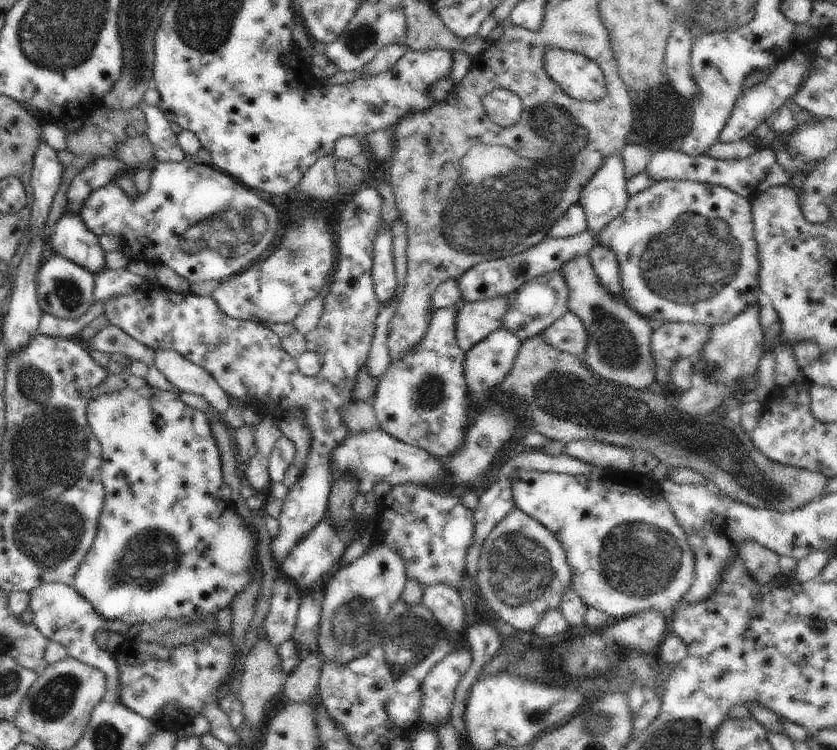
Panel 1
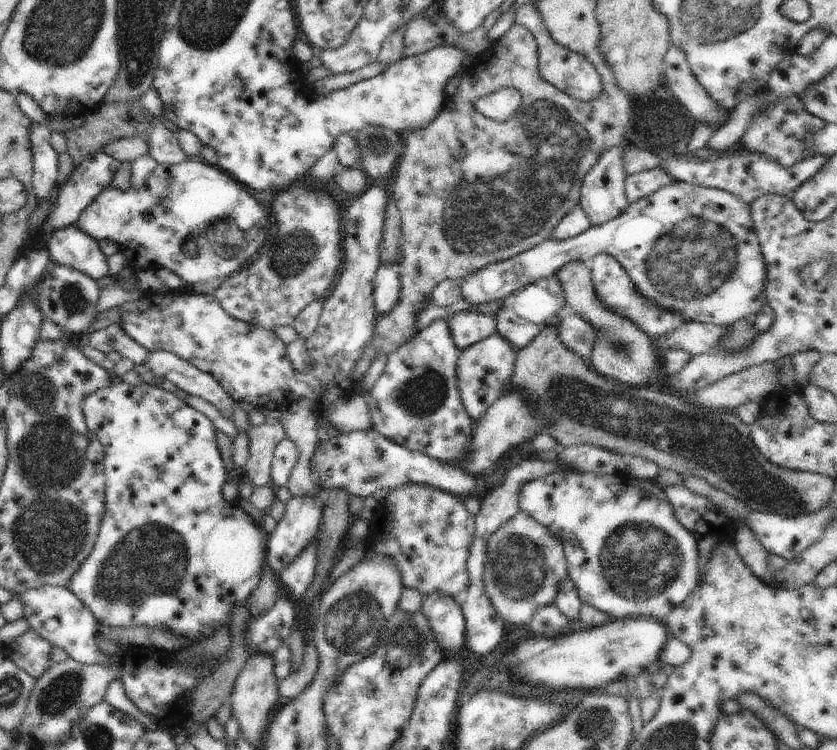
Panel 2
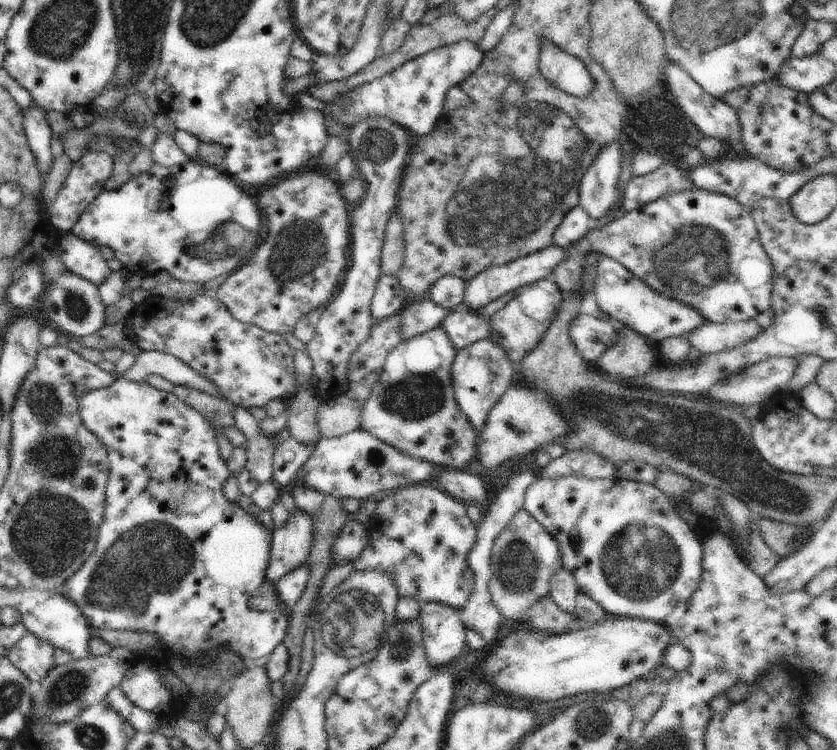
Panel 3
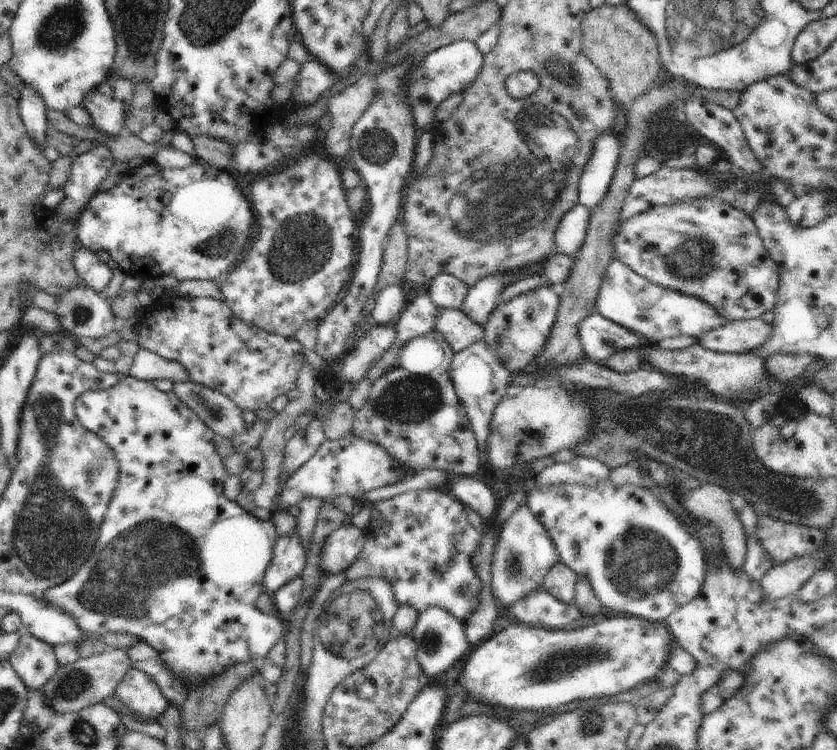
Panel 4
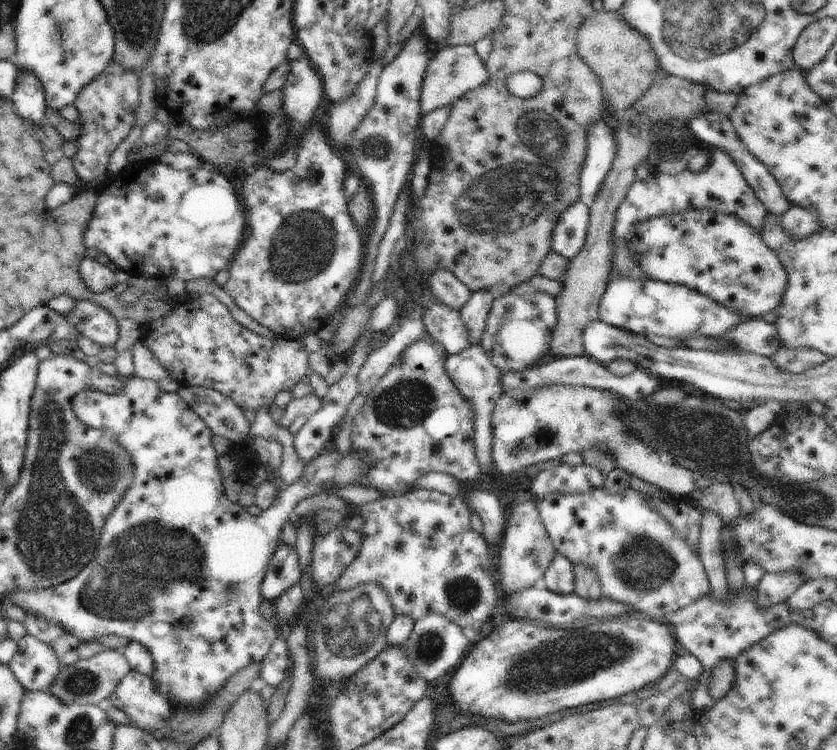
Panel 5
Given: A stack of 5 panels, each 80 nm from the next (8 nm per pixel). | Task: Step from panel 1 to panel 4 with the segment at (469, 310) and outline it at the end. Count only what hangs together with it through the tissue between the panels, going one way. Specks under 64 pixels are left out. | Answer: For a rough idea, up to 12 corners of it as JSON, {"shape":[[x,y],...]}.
{"shape":[[437,307],[433,329],[457,353],[482,339],[485,327],[460,309]]}

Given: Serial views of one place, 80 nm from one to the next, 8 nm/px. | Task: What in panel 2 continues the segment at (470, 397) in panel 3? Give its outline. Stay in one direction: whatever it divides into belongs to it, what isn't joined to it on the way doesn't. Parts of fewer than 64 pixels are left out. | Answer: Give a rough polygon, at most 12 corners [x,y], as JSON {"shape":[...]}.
{"shape":[[496,333],[461,351],[474,426],[509,388],[516,356]]}

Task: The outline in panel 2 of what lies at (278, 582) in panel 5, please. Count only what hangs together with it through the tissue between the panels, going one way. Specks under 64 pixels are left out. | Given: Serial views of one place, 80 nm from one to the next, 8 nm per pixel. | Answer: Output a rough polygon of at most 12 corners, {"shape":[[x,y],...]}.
{"shape":[[326,491],[292,497],[267,541],[274,575],[312,542]]}

